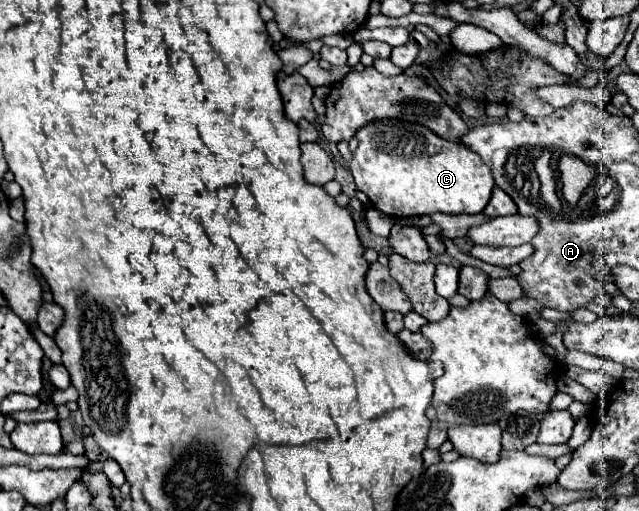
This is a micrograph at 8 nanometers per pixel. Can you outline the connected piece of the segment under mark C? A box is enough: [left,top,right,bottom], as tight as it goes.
[349,119,495,219]

